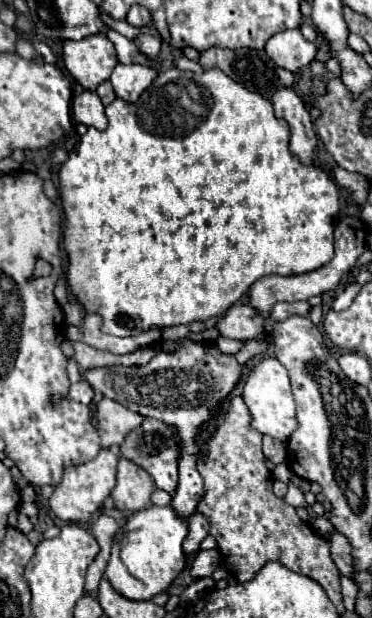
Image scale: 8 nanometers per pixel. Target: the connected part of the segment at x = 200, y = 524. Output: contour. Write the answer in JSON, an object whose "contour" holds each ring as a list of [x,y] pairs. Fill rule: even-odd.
{"contour":[[[193,513],[193,515],[189,515],[187,523],[189,523],[189,535],[183,541],[183,551],[187,555],[191,555],[191,553],[199,551],[201,541],[209,535],[209,521],[201,513]]]}

